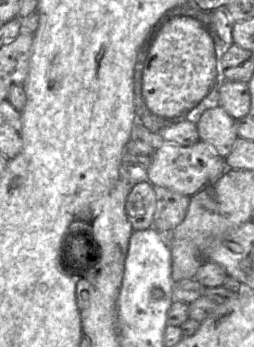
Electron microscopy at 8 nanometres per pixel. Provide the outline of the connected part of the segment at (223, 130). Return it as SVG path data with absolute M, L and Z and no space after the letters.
M221 106L209 108L196 118L199 140L210 144L223 158L232 151L238 138L237 121Z

